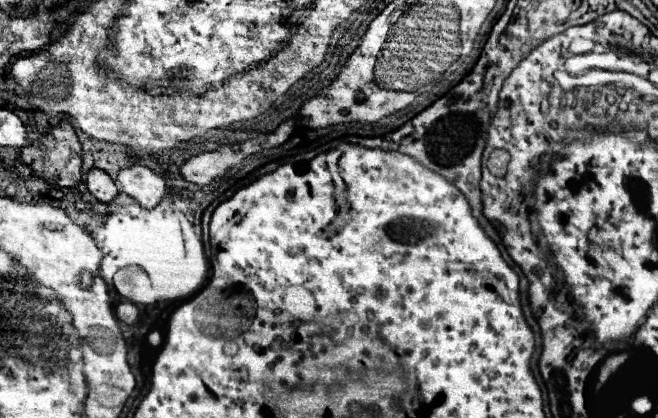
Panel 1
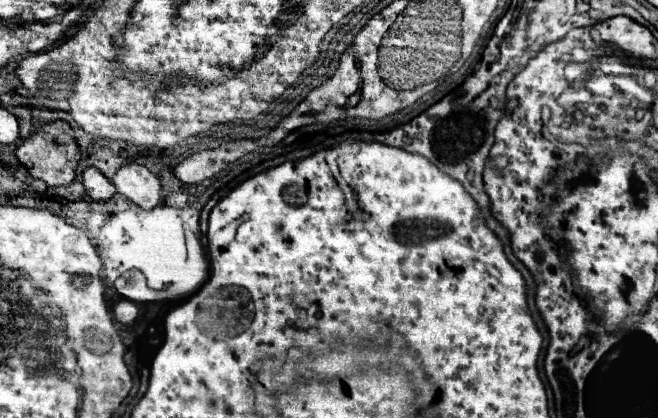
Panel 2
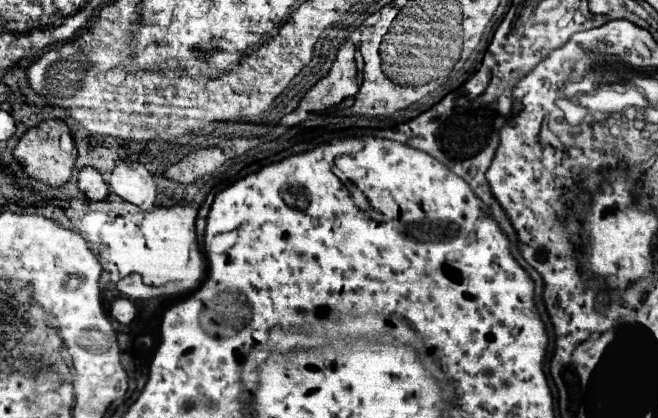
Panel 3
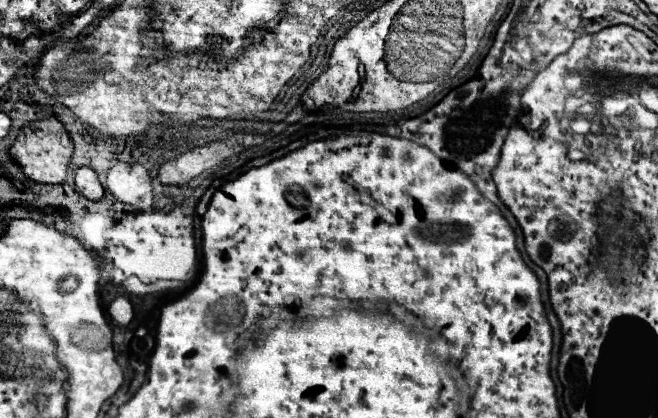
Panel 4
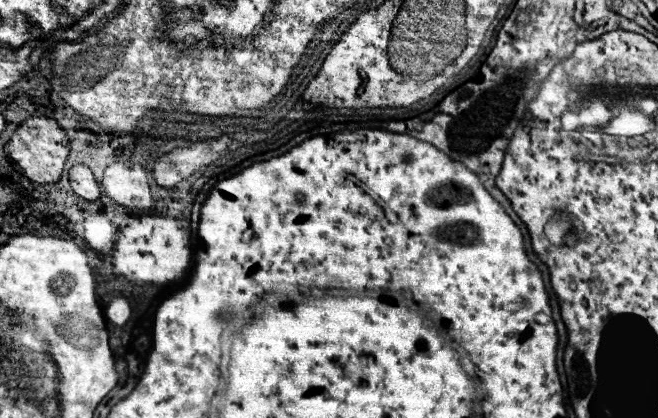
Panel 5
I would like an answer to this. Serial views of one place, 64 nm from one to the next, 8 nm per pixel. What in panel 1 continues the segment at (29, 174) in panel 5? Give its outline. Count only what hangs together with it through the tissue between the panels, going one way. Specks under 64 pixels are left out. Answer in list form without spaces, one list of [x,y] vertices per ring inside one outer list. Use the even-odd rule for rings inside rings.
[[[66,120],[42,136],[36,146],[22,148],[22,160],[26,164],[38,158],[44,160],[42,178],[50,180],[50,184],[74,188],[82,182],[82,146]]]

